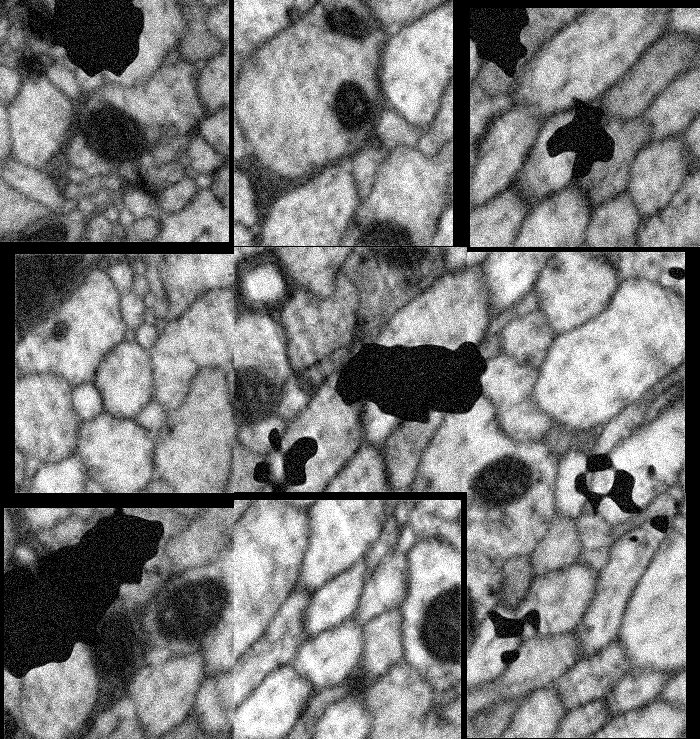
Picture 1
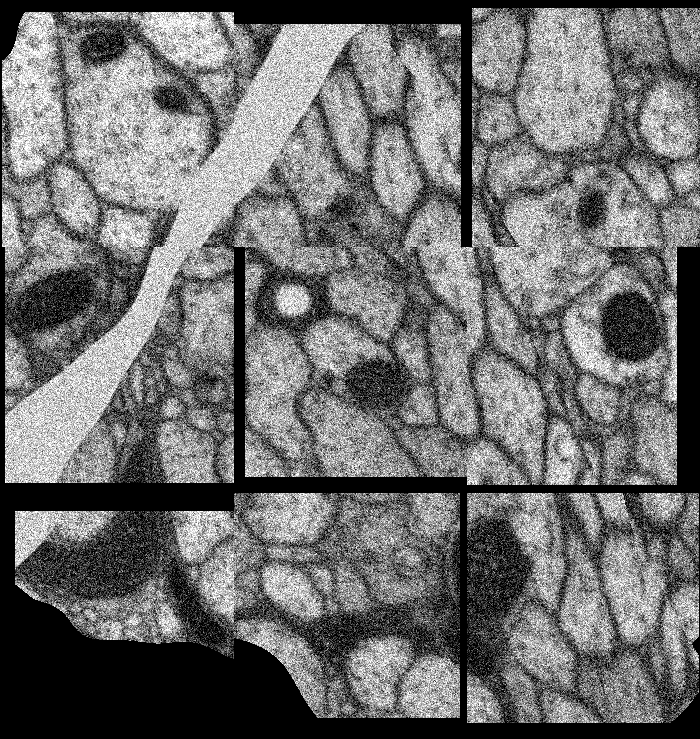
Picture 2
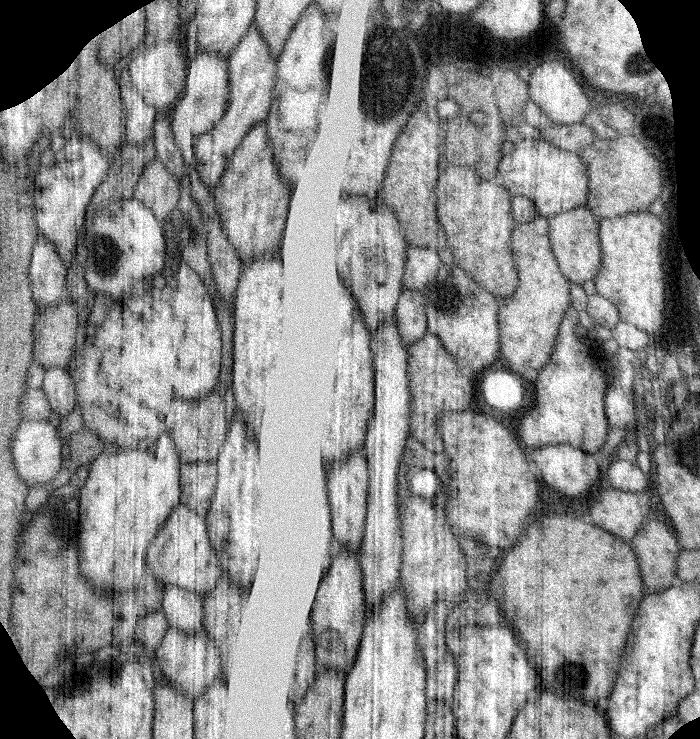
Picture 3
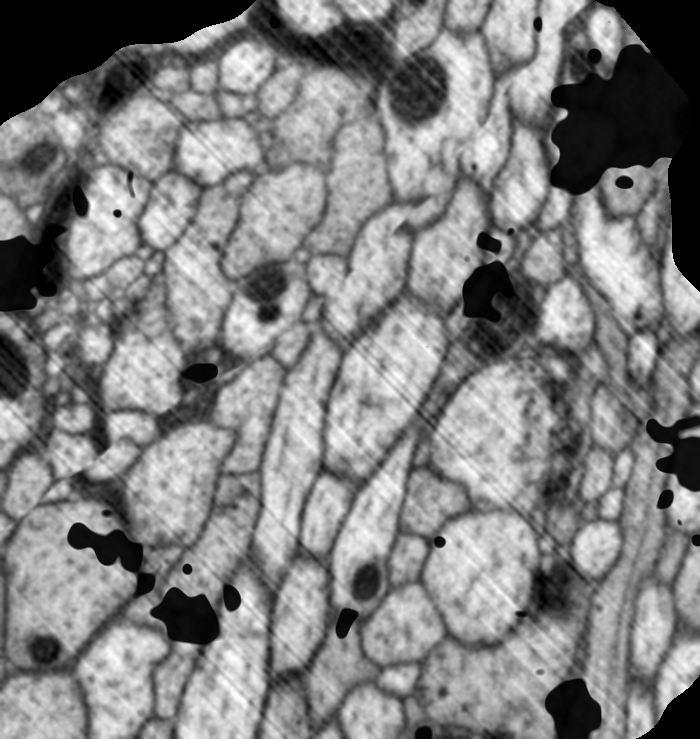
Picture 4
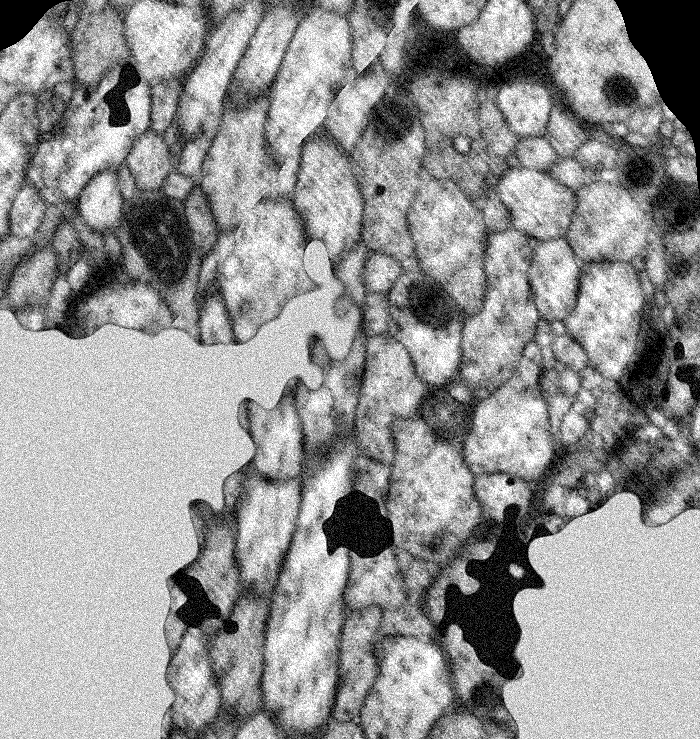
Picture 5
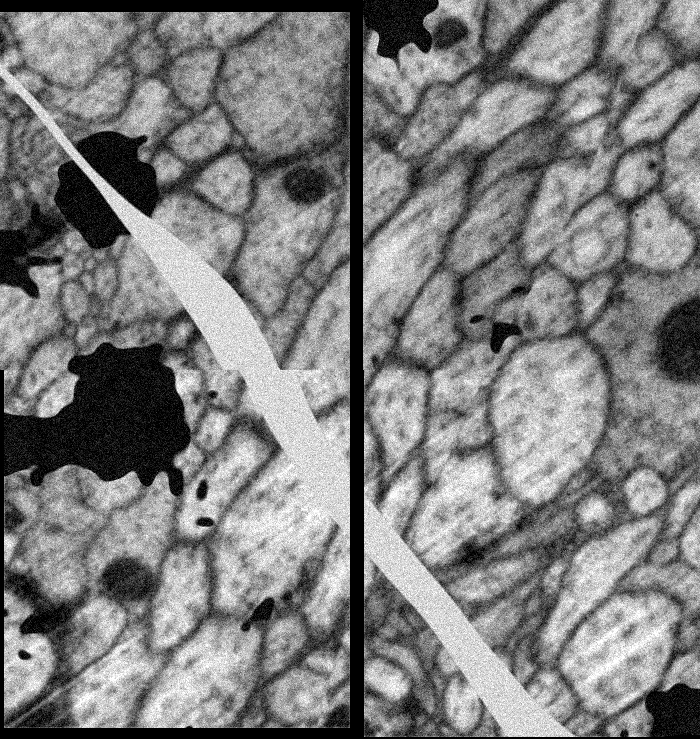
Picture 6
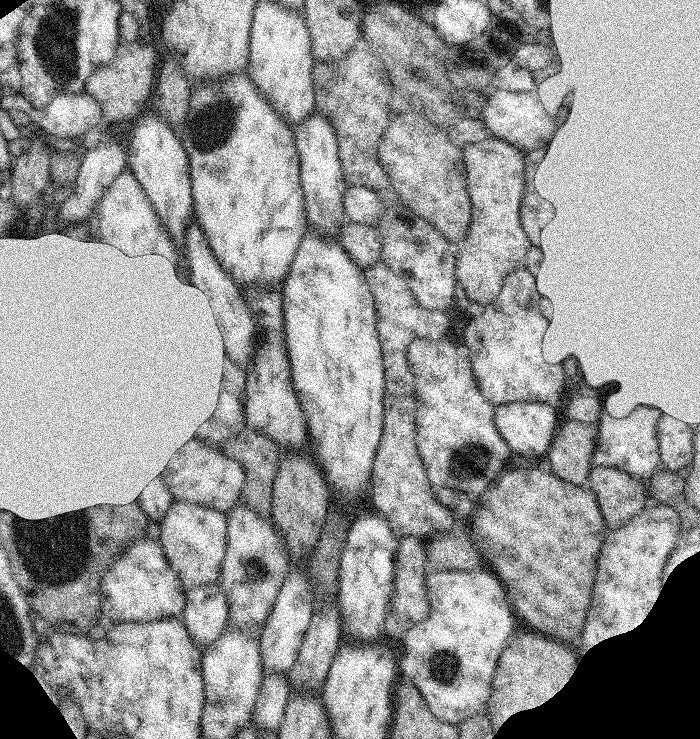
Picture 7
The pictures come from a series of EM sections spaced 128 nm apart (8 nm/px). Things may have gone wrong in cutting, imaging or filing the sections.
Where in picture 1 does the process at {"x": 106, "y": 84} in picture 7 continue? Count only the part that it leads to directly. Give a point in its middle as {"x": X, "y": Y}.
{"x": 382, "y": 635}

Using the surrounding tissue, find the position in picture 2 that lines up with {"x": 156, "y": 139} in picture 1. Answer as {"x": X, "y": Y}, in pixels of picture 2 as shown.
{"x": 94, "y": 270}

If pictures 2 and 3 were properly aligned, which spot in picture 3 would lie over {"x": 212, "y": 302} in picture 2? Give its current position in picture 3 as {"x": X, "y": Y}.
{"x": 563, "y": 421}

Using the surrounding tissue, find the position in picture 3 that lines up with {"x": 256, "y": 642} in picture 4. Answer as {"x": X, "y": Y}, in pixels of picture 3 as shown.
{"x": 376, "y": 605}

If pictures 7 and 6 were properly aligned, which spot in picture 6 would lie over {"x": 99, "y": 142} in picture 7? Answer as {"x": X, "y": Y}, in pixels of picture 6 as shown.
{"x": 369, "y": 651}

